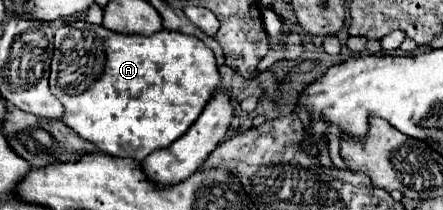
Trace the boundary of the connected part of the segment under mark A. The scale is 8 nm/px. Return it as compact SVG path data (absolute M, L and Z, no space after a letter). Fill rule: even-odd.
M72 22L72 24L64 24L62 28L58 28L58 32L54 36L54 56L52 56L52 66L50 66L50 90L52 90L52 94L66 108L64 122L66 122L68 128L72 128L74 132L78 132L84 140L92 142L100 152L110 154L110 156L130 156L134 160L144 160L150 152L170 146L174 140L178 140L194 124L194 120L204 110L206 102L214 96L218 84L220 84L220 74L218 74L218 68L216 68L216 60L214 60L212 50L204 42L200 42L198 38L186 36L182 32L160 30L160 32L152 34L152 36L116 34L116 32L106 30L104 26L94 26L94 24L88 24L88 22ZM86 88L90 88L90 94L82 94Z

